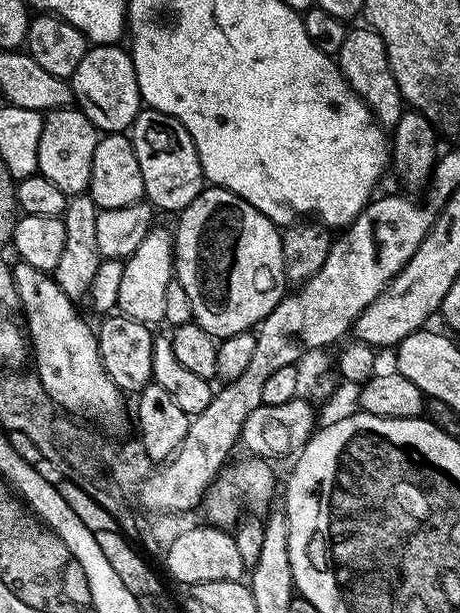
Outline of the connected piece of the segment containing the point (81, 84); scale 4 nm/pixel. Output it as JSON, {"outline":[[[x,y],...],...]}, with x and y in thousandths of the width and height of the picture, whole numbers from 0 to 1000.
{"outline":[[[265,72],[198,73],[150,131],[161,170],[207,202],[217,219],[276,217],[283,212],[302,186],[307,160],[293,104]]]}

